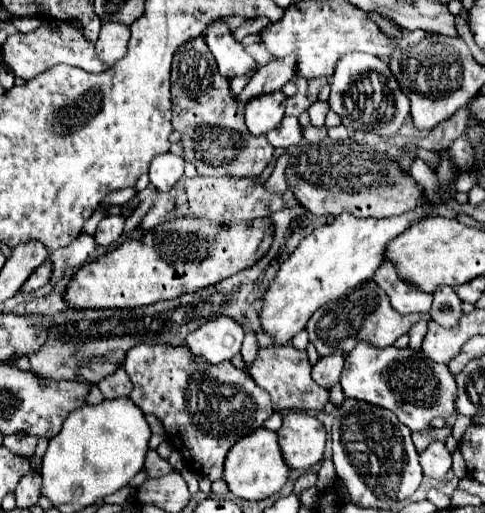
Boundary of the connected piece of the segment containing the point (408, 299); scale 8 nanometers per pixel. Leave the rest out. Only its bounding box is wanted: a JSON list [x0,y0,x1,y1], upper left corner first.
[373,263,433,315]

